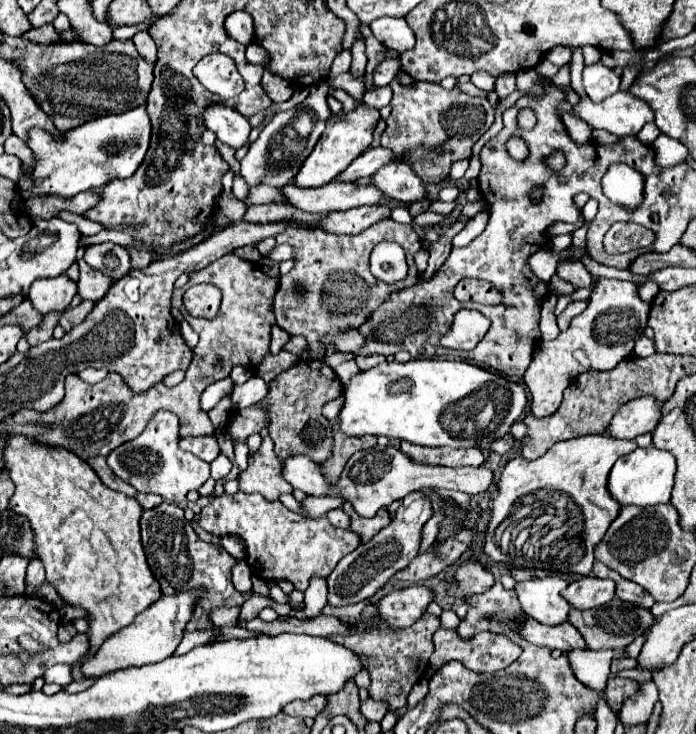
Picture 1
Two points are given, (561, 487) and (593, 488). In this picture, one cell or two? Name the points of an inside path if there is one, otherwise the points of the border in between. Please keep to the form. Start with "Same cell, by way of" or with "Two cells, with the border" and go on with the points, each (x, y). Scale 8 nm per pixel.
Same cell, by way of (575, 491)

